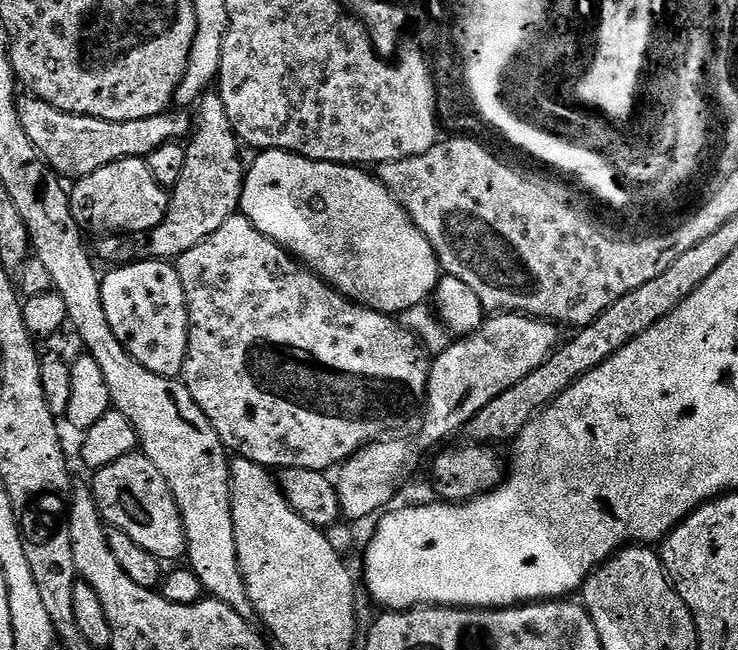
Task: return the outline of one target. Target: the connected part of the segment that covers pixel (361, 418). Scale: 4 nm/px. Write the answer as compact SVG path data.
M243 214L226 218L226 222L222 222L222 226L214 230L214 234L210 234L210 238L198 242L194 250L186 250L186 254L176 257L174 263L178 278L182 278L182 290L186 294L188 311L188 345L182 383L186 390L190 390L190 398L198 402L202 414L206 414L210 426L214 426L225 448L239 459L260 464L269 470L301 468L327 473L349 460L365 444L375 444L389 434L399 433L396 431L408 420L408 404L419 405L425 399L432 360L418 342L418 338L414 338L414 334L410 334L410 330L406 330L403 323L396 321L395 324L392 321L395 319L389 313L376 312L373 308L356 304L331 288L281 244L262 234L262 230L255 228Z

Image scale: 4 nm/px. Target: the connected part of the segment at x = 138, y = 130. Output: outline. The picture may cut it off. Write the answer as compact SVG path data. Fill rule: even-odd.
M31 94L21 95L17 99L16 109L18 118L22 118L26 138L34 142L36 149L44 155L45 162L61 178L89 176L94 174L94 170L102 170L102 166L110 166L126 158L143 160L154 154L158 146L183 141L194 128L193 117L189 113L187 116L184 110L169 110L150 118L138 118L134 122L110 122L63 112Z

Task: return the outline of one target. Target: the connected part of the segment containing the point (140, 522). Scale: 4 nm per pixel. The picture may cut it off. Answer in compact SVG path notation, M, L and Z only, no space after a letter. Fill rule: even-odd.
M131 454L97 469L92 478L92 497L96 499L100 515L111 527L122 530L122 534L130 534L135 544L162 562L176 560L179 556L181 559L185 555L180 511L170 494L170 486L166 486L166 478L154 470L154 462L142 454Z

